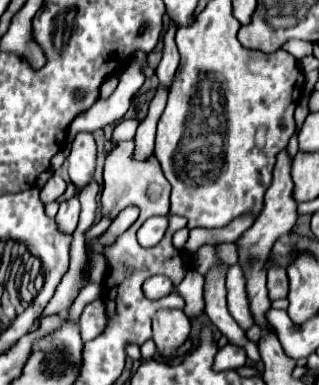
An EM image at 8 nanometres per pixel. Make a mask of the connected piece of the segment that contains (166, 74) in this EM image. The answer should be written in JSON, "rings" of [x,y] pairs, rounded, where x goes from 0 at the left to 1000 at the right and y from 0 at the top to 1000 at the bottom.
{"rings":[[[530,55],[530,75],[517,86],[517,127],[511,127],[511,153],[492,174],[492,200],[498,200],[498,216],[524,231],[536,231],[542,221],[542,205],[549,205],[549,184],[561,174],[561,138],[555,138],[555,122],[549,122],[549,81],[555,70],[542,70],[542,60]]]}

